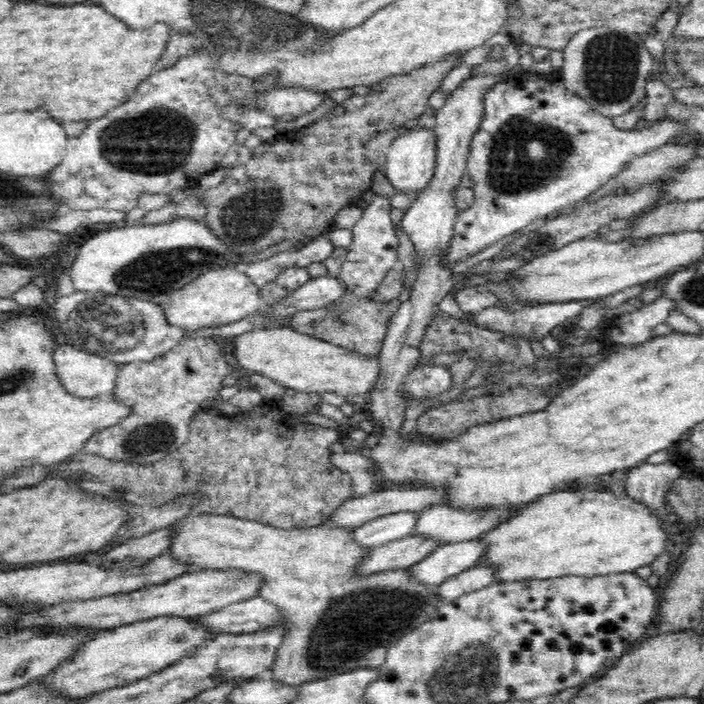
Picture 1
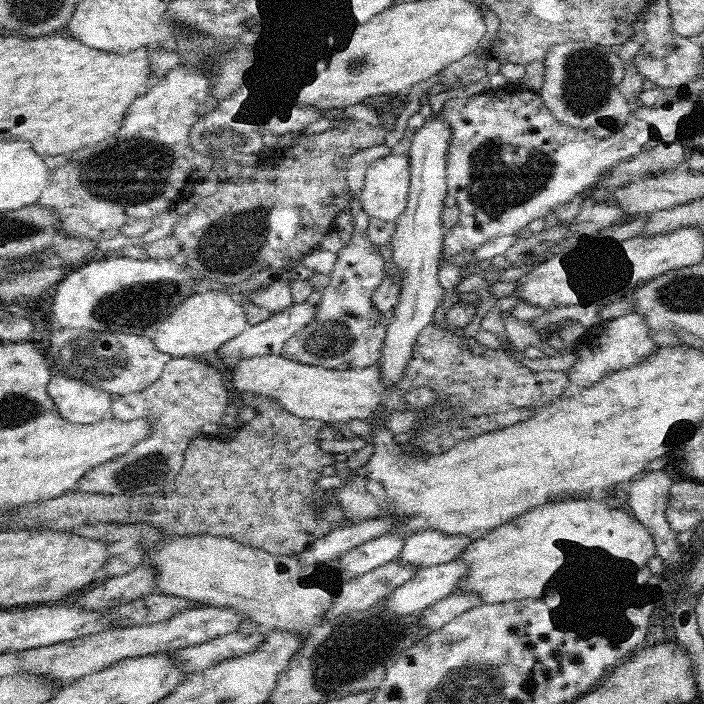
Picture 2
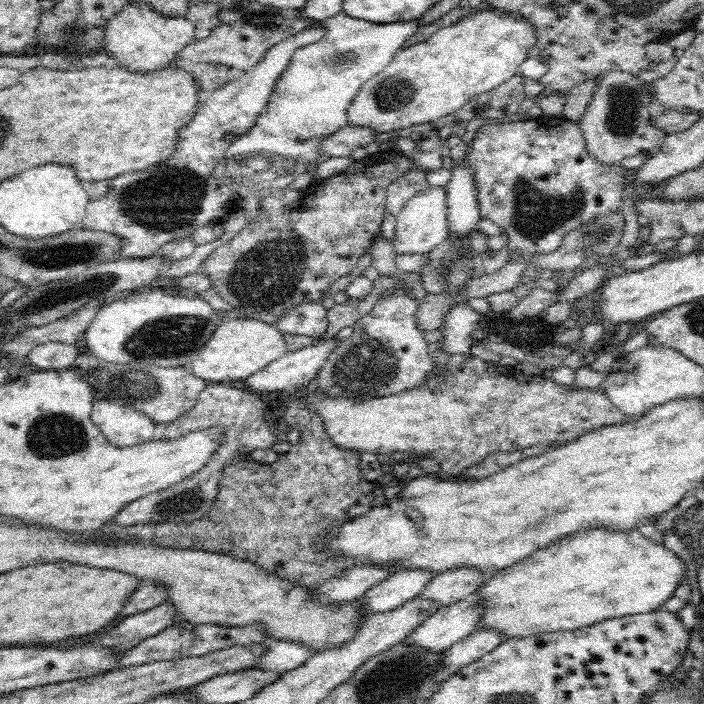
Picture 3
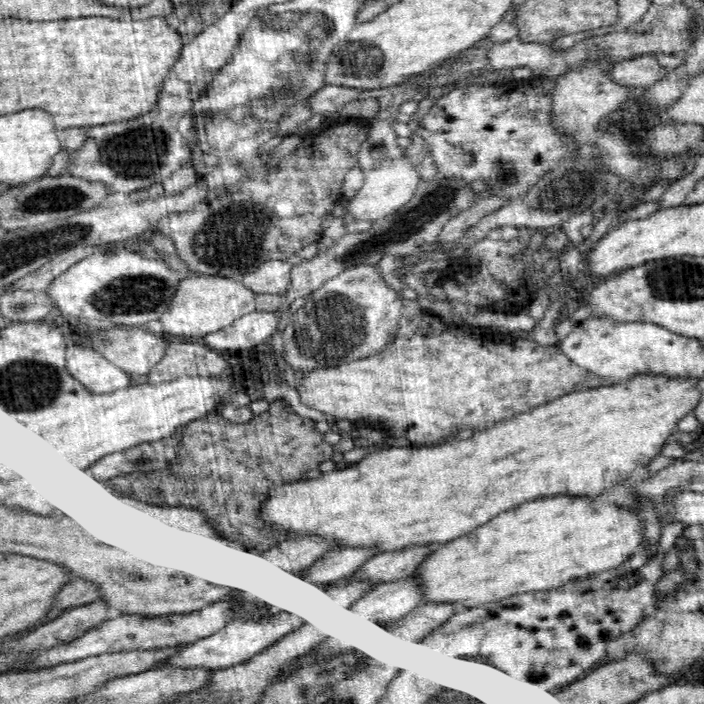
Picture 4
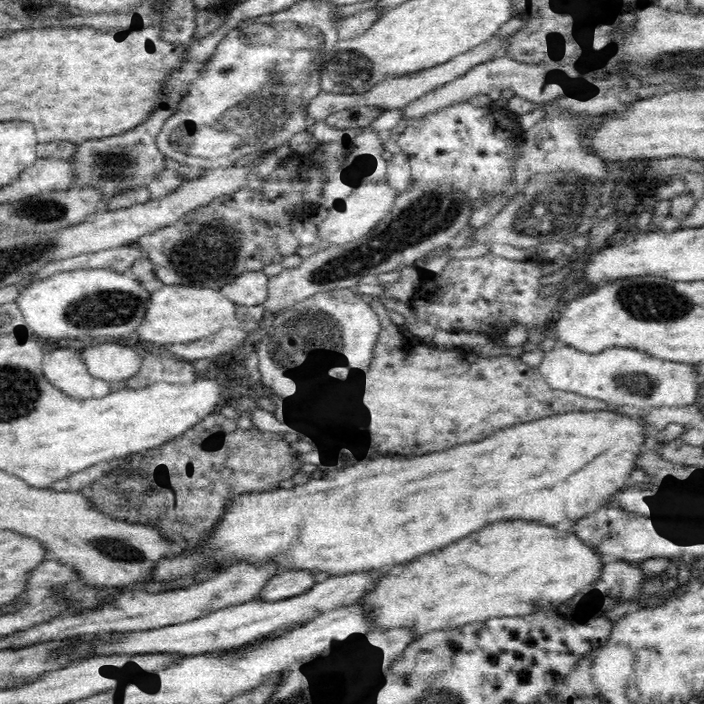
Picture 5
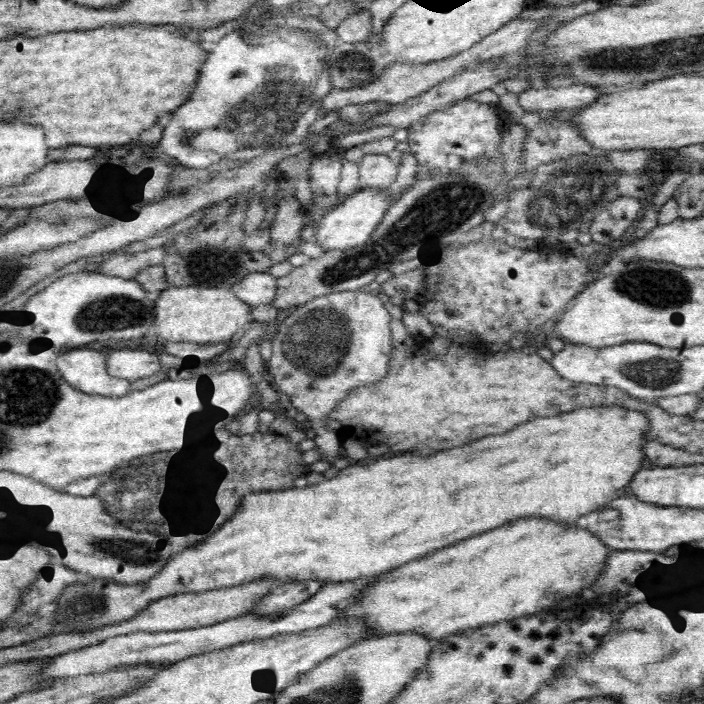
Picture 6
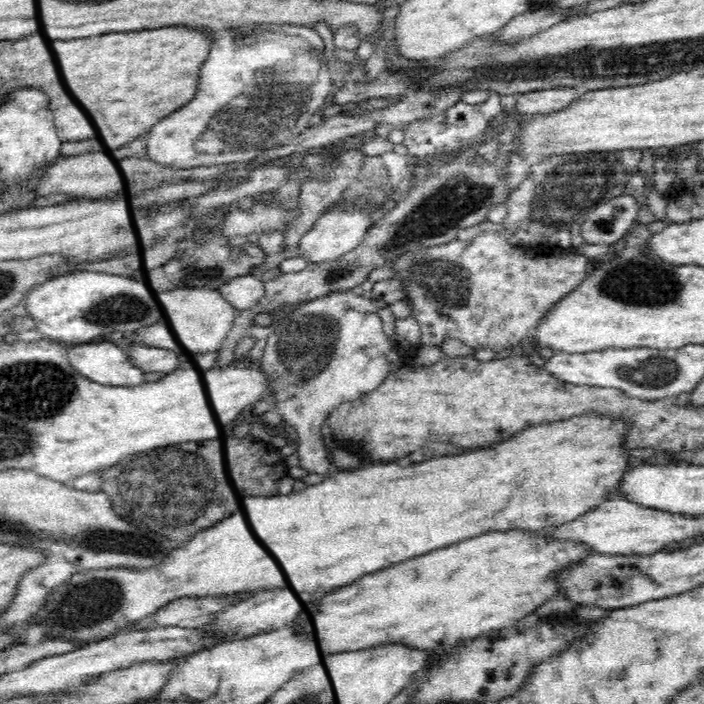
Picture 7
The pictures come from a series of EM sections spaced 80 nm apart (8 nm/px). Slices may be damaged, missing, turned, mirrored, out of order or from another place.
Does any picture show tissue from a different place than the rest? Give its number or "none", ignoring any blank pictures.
none

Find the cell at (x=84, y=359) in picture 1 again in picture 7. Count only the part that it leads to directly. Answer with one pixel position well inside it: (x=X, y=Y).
(x=107, y=363)

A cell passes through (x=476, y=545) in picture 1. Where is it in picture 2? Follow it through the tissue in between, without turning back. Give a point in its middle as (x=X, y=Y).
(x=429, y=586)

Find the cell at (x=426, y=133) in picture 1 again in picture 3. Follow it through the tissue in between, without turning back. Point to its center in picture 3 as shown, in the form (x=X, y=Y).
(x=422, y=223)

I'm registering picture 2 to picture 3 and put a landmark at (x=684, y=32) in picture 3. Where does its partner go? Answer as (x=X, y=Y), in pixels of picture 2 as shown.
(x=647, y=6)

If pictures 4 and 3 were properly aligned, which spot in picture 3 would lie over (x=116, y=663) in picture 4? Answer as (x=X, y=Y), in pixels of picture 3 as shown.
(x=169, y=672)

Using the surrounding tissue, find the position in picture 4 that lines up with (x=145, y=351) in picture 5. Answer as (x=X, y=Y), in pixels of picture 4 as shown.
(x=168, y=339)

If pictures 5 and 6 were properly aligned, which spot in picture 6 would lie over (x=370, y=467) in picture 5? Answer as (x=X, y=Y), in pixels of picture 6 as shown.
(x=387, y=464)

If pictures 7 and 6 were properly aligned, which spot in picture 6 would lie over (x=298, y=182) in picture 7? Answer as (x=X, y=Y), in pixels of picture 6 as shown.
(x=302, y=180)

